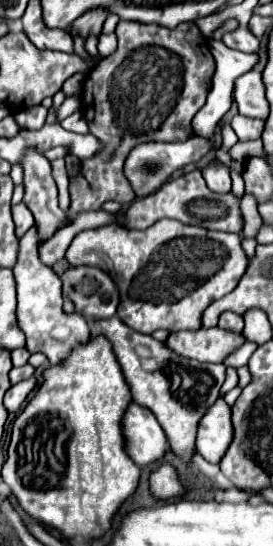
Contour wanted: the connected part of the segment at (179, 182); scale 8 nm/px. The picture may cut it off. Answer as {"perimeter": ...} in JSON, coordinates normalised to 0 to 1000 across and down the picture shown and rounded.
{"perimeter":[[[711,310],[711,313],[681,313],[681,317],[623,328],[571,353],[520,361],[520,364],[491,364],[476,372],[476,383],[462,383],[462,390],[454,390],[454,416],[542,419],[593,397],[615,397],[615,401],[645,401],[681,412],[725,412],[747,419],[791,419],[791,423],[835,423],[835,427],[879,430],[894,419],[894,397],[886,397],[879,372],[886,372],[886,361],[864,361],[850,350],[813,353],[813,357],[777,353],[755,342],[740,317],[725,310]]]}

